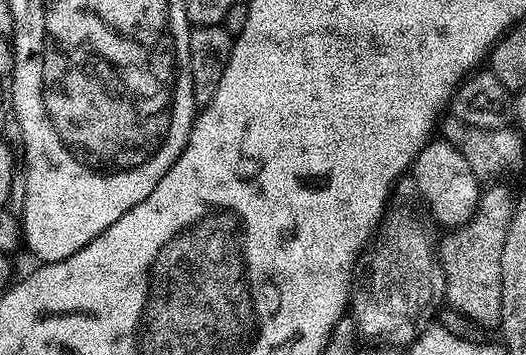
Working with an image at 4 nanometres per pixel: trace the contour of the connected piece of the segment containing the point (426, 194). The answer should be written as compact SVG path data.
M441 138L431 139L414 160L412 175L429 207L430 215L443 229L453 230L467 224L472 218L478 205L480 181L456 146Z

